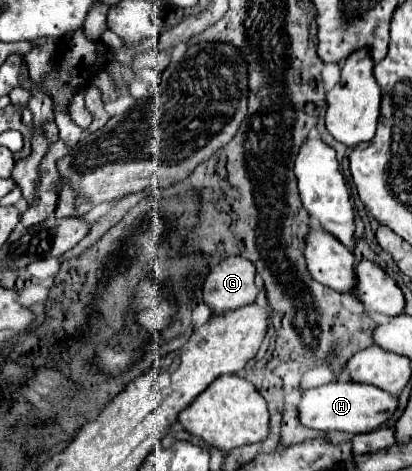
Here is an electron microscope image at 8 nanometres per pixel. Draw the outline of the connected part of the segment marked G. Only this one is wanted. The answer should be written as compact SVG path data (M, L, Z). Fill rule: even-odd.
M227 257L213 265L205 277L203 301L211 313L227 313L257 301L261 289L255 285L255 265L243 257Z

